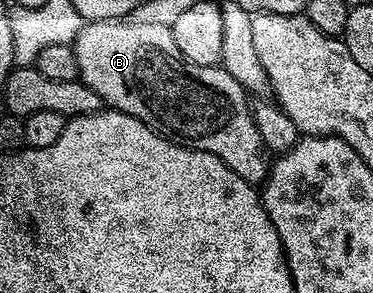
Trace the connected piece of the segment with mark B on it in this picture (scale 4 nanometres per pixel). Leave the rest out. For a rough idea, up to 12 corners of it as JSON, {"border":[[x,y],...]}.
{"border":[[83,23],[103,105],[258,186],[272,160],[247,92],[169,24]]}

